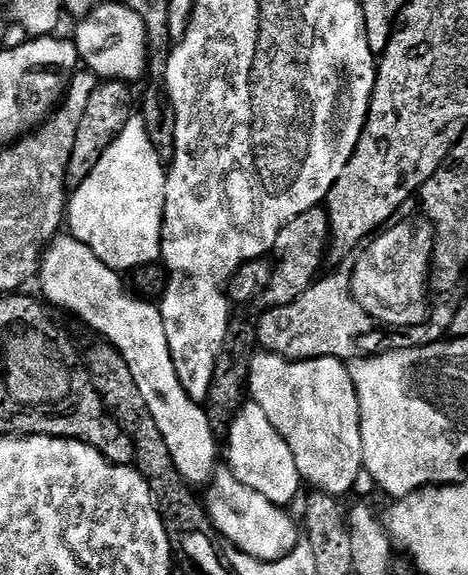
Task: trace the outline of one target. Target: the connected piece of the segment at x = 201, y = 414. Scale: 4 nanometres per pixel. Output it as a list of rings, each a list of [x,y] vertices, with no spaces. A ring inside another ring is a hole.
[[[58,234],[54,236],[53,241],[49,244],[49,247],[45,250],[45,255],[41,257],[41,266],[39,269],[39,281],[41,280],[41,292],[40,295],[44,297],[46,301],[54,309],[62,308],[65,312],[70,312],[73,316],[78,316],[83,323],[89,328],[94,328],[98,332],[98,337],[104,338],[108,343],[112,344],[114,348],[119,350],[119,354],[123,358],[123,362],[127,362],[127,366],[131,370],[131,374],[135,374],[135,386],[139,386],[139,391],[143,393],[143,399],[147,401],[147,410],[151,410],[151,418],[155,418],[155,426],[159,426],[159,434],[163,434],[163,442],[167,442],[167,450],[171,450],[171,458],[175,458],[175,466],[179,470],[181,477],[185,479],[191,486],[198,486],[197,484],[204,485],[206,481],[210,479],[218,471],[219,465],[217,465],[217,439],[219,439],[218,433],[215,431],[213,424],[209,420],[209,413],[198,401],[191,399],[187,394],[187,390],[183,388],[183,382],[179,382],[179,374],[175,374],[175,362],[171,358],[171,346],[167,346],[167,330],[165,329],[165,323],[161,317],[160,307],[156,303],[148,304],[145,300],[140,300],[137,296],[132,296],[131,293],[125,289],[125,284],[121,281],[121,276],[112,268],[109,264],[104,264],[106,261],[100,256],[96,256],[89,247],[83,242],[79,242],[71,234]]]

